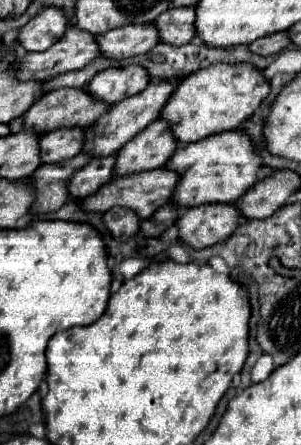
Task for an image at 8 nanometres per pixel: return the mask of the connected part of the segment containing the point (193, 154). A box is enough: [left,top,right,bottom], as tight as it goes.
[167,130,263,208]

